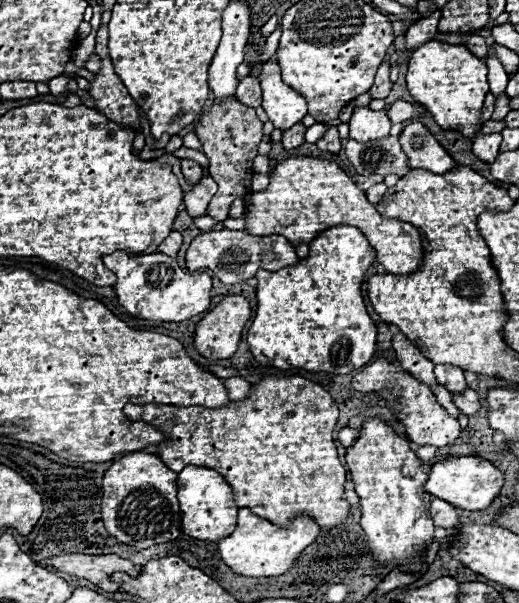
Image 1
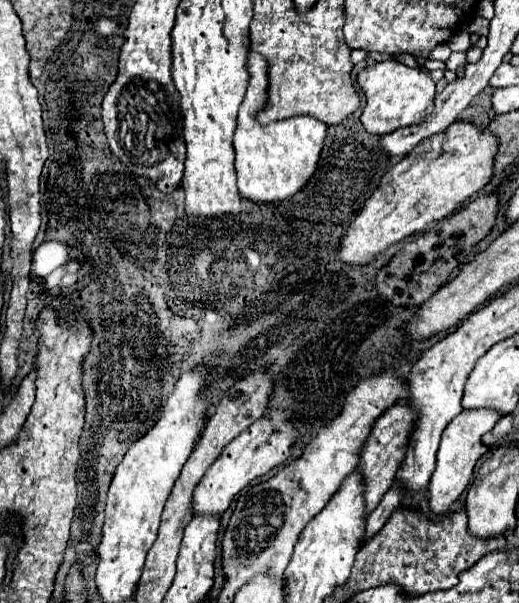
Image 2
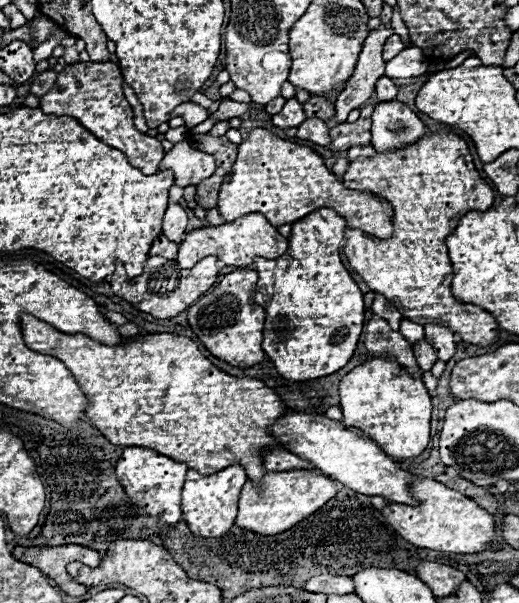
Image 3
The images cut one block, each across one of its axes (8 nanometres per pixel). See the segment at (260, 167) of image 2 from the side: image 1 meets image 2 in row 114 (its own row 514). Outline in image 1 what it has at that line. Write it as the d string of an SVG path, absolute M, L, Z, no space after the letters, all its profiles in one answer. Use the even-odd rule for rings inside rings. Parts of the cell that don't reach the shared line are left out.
M240 508L238 526L230 536L226 536L218 542L218 552L220 552L220 558L236 574L250 576L250 578L282 576L282 574L286 574L286 570L290 570L290 566L300 556L300 552L316 540L318 532L320 532L318 522L314 522L314 518L306 516L306 514L296 516L288 526L276 526L276 524L252 514L250 508Z

